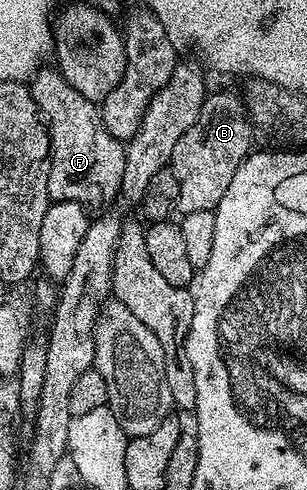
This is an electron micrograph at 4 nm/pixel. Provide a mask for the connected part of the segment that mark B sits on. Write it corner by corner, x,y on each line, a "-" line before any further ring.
216,91
207,96
204,108
200,110
198,121
182,133
178,145
174,145
170,169
174,177
178,177
178,201
176,206
181,216
186,213
202,213
203,211
215,211
218,201
226,197
226,189
230,181
234,181
234,173
238,173
238,165
250,154
254,147
254,132
252,120
248,117
248,109
244,105
243,98
232,91

